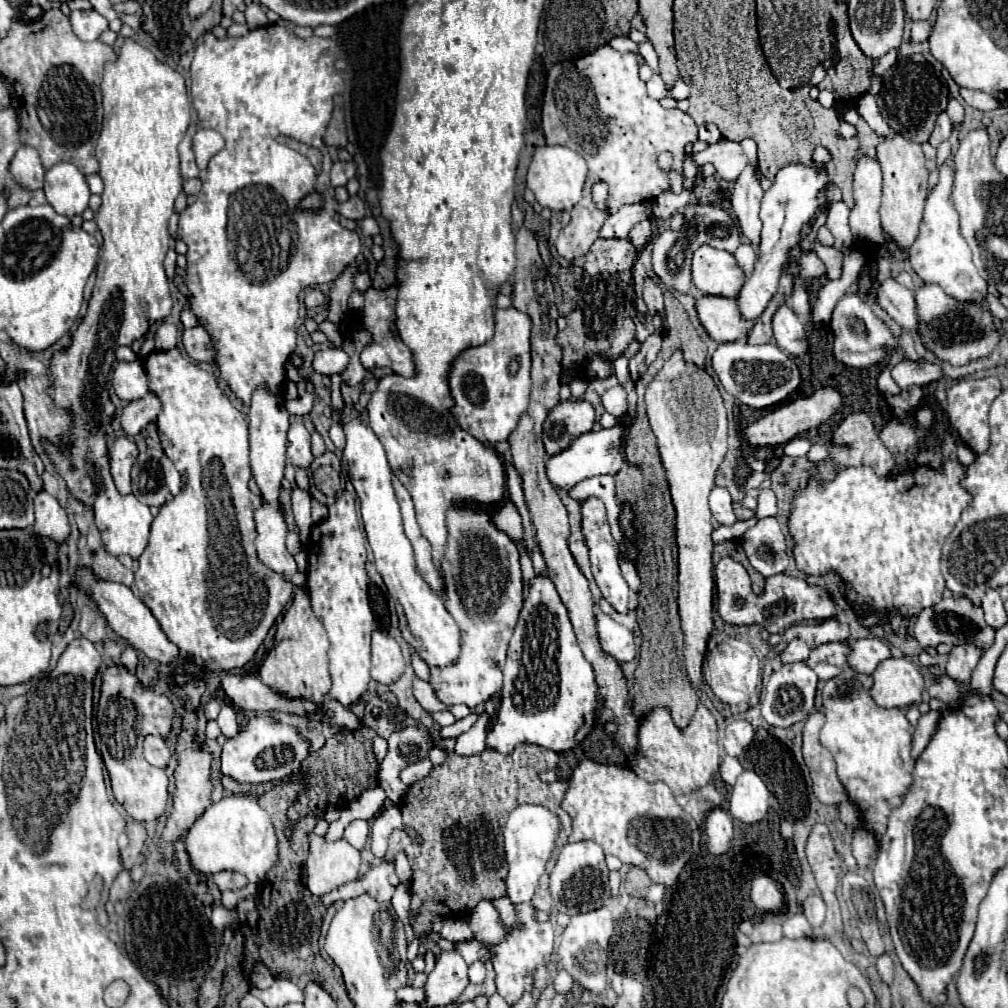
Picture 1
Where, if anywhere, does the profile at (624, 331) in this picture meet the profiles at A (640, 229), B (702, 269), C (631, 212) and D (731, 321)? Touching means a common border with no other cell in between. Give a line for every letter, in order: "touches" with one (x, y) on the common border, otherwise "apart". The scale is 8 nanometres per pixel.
A: touches (633, 243)
B: apart
C: touches (613, 238)
D: apart

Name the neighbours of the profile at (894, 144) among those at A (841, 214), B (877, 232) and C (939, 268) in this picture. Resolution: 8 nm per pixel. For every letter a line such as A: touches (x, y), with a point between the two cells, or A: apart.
A: apart
B: touches (880, 201)
C: touches (919, 223)

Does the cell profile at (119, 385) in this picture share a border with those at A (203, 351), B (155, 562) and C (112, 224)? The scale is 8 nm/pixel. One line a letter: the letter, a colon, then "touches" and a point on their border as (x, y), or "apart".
A: apart
B: touches (146, 375)
C: touches (111, 371)

